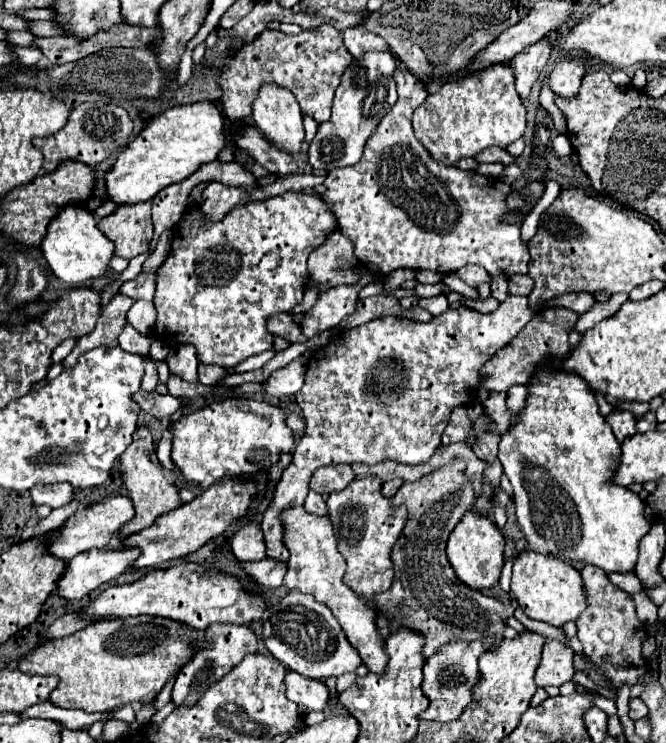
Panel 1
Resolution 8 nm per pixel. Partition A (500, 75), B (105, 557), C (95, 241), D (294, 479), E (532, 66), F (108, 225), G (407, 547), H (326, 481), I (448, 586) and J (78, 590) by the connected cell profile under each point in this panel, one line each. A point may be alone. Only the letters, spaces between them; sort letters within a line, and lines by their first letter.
A
B J
C
D
E
F
G I
H

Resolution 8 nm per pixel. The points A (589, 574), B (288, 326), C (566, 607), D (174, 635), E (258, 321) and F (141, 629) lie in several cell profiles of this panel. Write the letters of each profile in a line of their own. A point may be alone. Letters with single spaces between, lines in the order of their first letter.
A
B
C
D F
E

